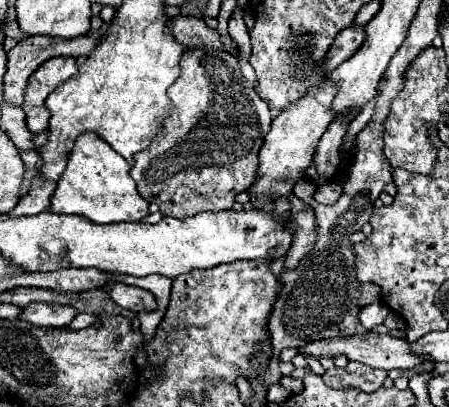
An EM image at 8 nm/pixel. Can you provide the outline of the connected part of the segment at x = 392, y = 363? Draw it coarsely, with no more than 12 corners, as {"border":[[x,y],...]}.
{"border":[[377,332],[309,342],[301,354],[347,356],[371,368],[413,368],[425,360],[405,338]]}

